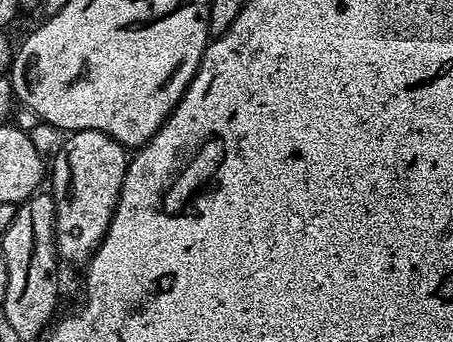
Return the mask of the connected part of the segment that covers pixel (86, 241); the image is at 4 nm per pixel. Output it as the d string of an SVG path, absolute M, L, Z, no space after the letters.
M76 131L65 136L66 144L58 151L54 159L54 172L49 172L48 183L54 186L52 196L55 203L55 245L57 257L63 264L79 263L85 265L90 262L94 251L102 244L108 225L114 216L118 204L118 194L124 185L126 165L128 162L127 148L117 143L111 135L103 131Z

